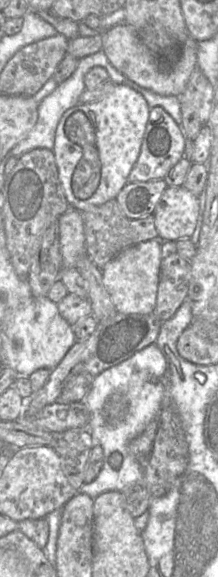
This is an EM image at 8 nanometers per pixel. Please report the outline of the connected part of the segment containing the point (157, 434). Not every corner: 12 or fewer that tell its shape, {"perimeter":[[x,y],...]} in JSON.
{"perimeter":[[169,393],[129,444],[142,480],[121,491],[133,518],[185,472],[189,446]]}

